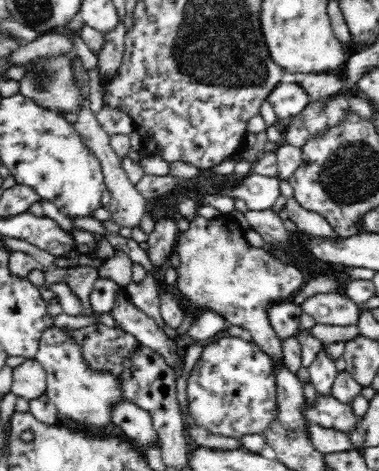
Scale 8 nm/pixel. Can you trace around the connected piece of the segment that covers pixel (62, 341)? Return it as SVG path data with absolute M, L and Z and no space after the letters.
M52 325L42 331L35 359L45 369L45 395L56 406L59 417L70 418L86 427L110 426L110 405L122 402L118 380L112 374L100 374L86 366L80 346L64 334L64 328Z

